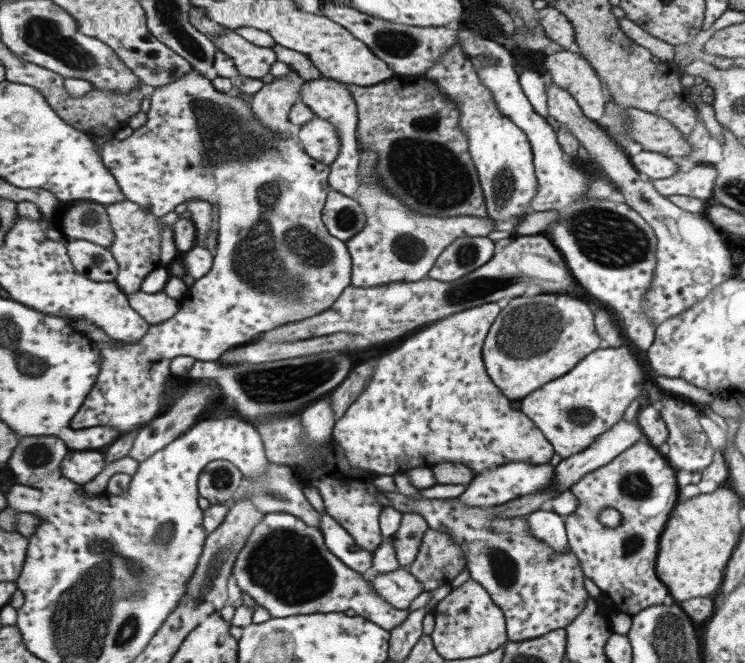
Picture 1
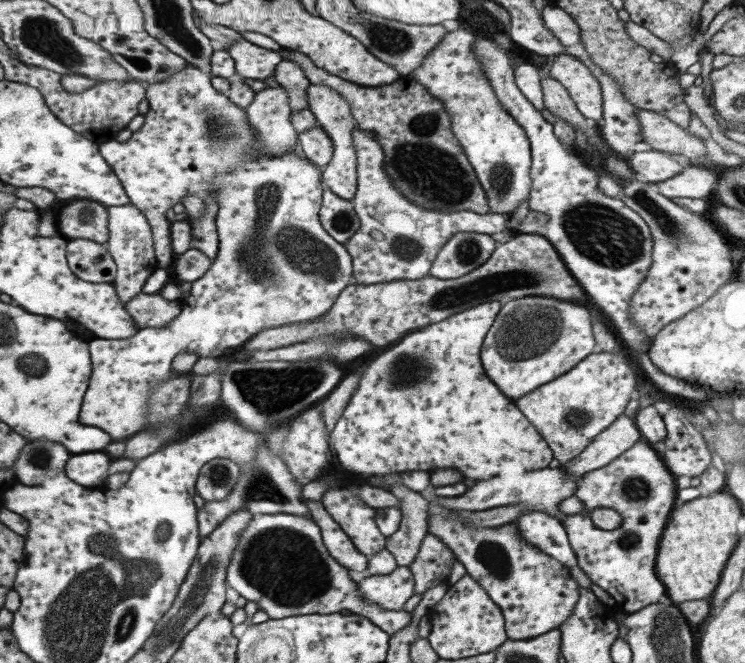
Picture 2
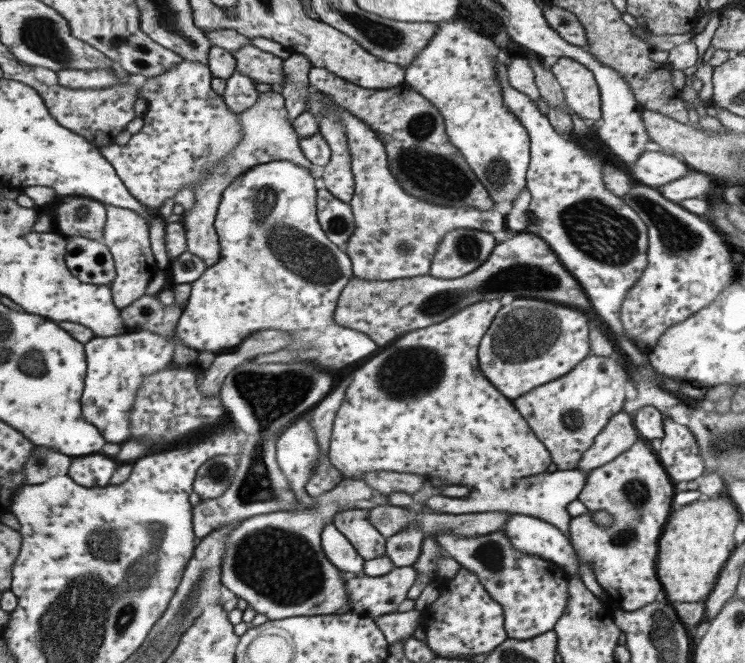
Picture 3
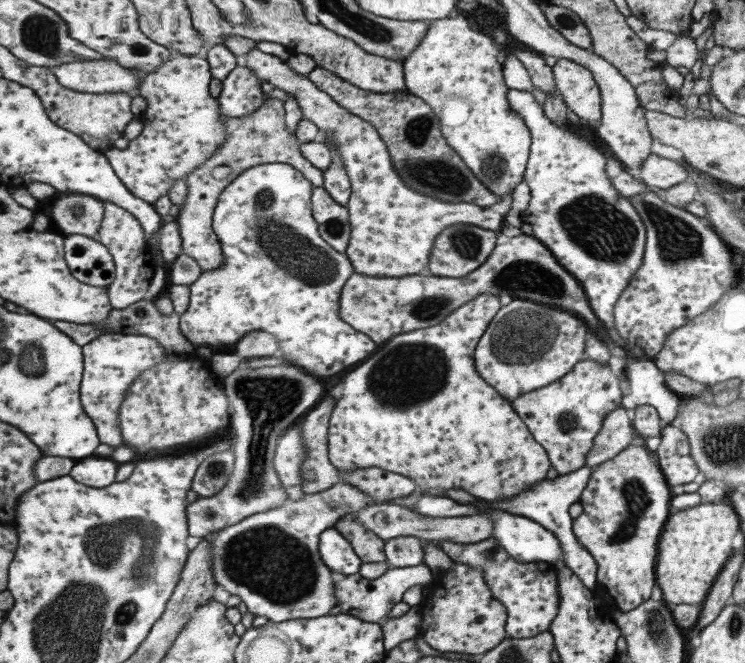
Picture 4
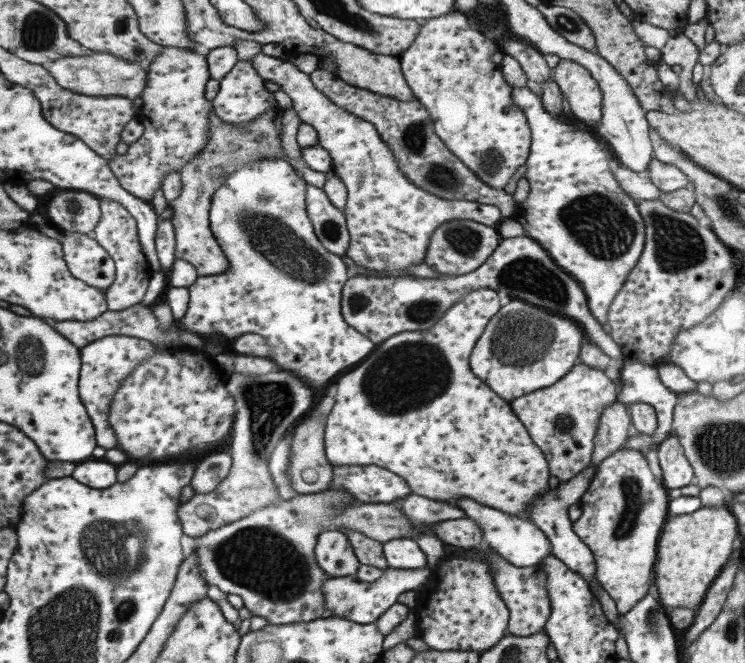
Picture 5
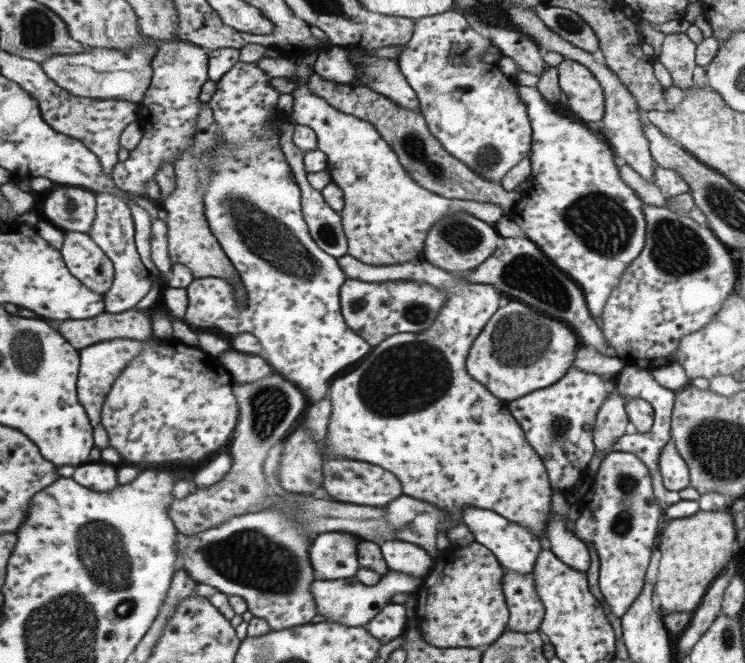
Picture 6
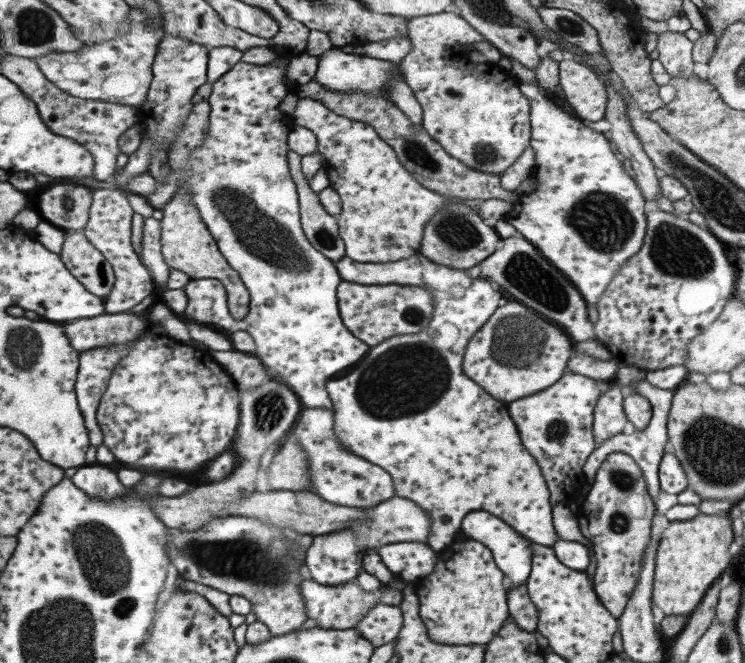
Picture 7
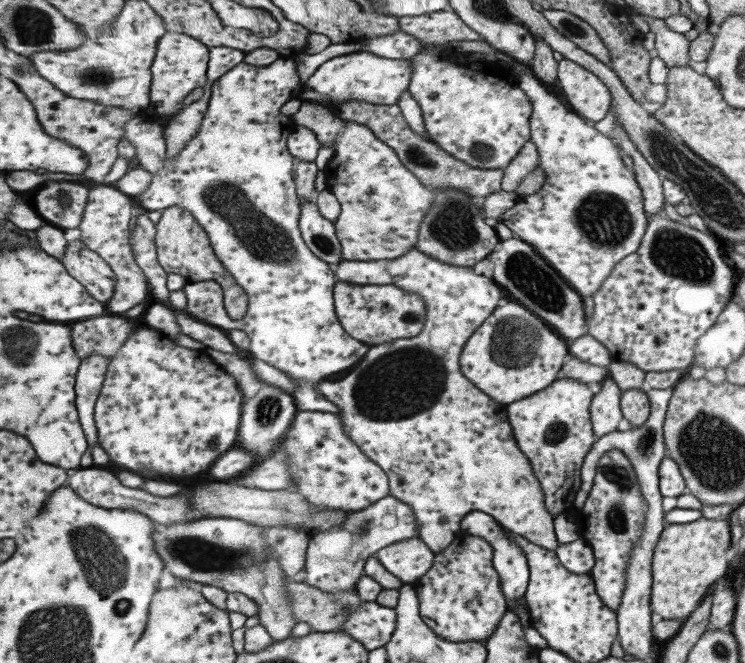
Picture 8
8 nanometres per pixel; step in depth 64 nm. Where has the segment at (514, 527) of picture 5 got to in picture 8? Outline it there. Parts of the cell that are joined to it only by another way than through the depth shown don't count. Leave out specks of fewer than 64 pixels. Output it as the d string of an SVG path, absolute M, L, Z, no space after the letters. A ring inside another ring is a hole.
M470 512L464 518L462 531L467 531L475 536L483 537L493 545L495 568L497 572L500 573L501 580L503 581L503 588L505 596L508 598L509 608L511 602L515 602L515 600L517 600L517 604L519 604L519 600L523 600L523 596L526 596L531 572L527 554L523 552L523 546L515 544L515 542L507 536L507 529L505 529L496 518L493 518L491 514L487 514L487 512Z

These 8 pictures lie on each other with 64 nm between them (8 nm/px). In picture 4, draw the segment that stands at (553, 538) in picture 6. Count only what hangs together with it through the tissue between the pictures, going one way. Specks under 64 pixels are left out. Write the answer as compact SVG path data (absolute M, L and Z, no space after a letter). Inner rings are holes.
M584 466L571 474L558 474L556 478L543 480L543 482L536 484L535 487L525 490L523 494L513 496L513 500L505 500L505 502L503 500L501 502L487 502L487 500L483 501L478 499L474 504L461 504L461 502L457 502L457 500L453 500L451 497L445 495L425 494L415 503L412 510L415 510L421 516L427 516L427 518L469 516L481 514L485 509L503 509L516 515L529 517L534 522L546 527L547 530L557 534L557 538L561 540L563 556L567 560L566 565L570 569L573 569L573 572L577 573L577 576L581 577L585 588L595 588L598 584L596 579L596 564L593 557L587 552L587 549L581 546L579 537L575 535L575 519L570 513L570 506L575 502L580 502L581 492L583 492L583 488L585 488L591 472L593 472L593 467Z

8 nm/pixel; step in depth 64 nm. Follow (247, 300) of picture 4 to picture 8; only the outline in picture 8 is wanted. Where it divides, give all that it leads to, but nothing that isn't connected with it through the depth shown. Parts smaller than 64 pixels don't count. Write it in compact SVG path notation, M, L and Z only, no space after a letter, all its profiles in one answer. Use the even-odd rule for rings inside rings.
M355 52L353 54L345 54L344 56L337 56L327 62L323 62L323 66L319 66L315 70L315 74L308 78L306 84L301 81L301 76L299 76L299 70L297 70L297 65L295 65L294 58L280 58L276 60L271 66L267 67L255 67L253 65L248 65L245 61L241 62L232 68L227 74L224 74L217 82L212 84L212 96L210 100L210 105L208 112L205 115L205 120L203 125L201 125L201 131L199 131L199 136L193 141L189 141L189 146L185 150L181 151L181 154L177 155L175 159L166 159L166 168L160 172L160 174L152 174L153 179L150 186L147 187L146 191L139 193L134 198L138 201L140 206L149 210L166 210L173 206L179 206L179 208L185 208L189 212L193 212L193 216L197 218L197 222L205 228L205 232L209 234L209 240L212 241L212 248L216 253L216 256L220 258L220 262L227 268L228 272L235 278L237 285L248 293L249 304L248 304L248 315L246 315L241 321L235 321L229 317L228 310L225 307L225 294L223 288L216 281L206 281L199 283L189 283L184 289L185 294L188 298L188 306L185 312L197 319L198 321L203 321L209 325L219 327L224 329L226 332L230 330L243 330L251 338L251 348L249 352L255 355L259 360L264 360L265 362L272 364L275 368L281 368L281 371L287 373L290 378L294 379L294 382L298 384L298 388L294 394L297 408L299 411L313 411L313 412L333 412L339 414L341 409L337 405L329 400L327 396L318 392L316 388L319 384L323 384L325 379L331 374L337 374L337 372L343 372L343 370L349 370L351 366L356 366L356 364L364 358L364 356L369 352L370 346L353 338L344 326L340 324L340 318L336 314L336 285L340 282L339 278L336 276L334 265L329 264L327 261L321 260L317 257L312 249L309 249L307 241L304 239L304 234L301 232L300 228L300 216L302 214L302 206L300 202L299 194L297 194L297 184L296 178L293 176L293 170L297 167L295 164L295 158L289 150L288 140L289 136L295 126L293 125L293 117L281 114L281 108L293 100L295 96L298 96L302 91L304 86L309 86L313 88L315 92L321 92L327 100L333 102L333 106L328 106L332 109L333 114L336 114L335 104L343 104L343 102L349 102L349 100L363 100L365 102L371 102L371 104L389 104L393 106L399 104L401 96L407 92L410 88L411 78L413 78L413 65L411 61L405 59L393 60L389 58L381 58L373 54L373 52Z

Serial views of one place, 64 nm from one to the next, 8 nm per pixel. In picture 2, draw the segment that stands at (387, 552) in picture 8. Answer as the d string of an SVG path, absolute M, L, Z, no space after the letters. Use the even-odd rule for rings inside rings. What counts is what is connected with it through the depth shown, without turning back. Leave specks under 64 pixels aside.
M395 486L390 491L401 500L403 521L399 530L393 536L388 537L386 548L389 548L389 552L395 556L399 567L409 567L416 562L424 538L431 532L429 510L432 508L432 503L425 500L421 492L415 492L413 488Z

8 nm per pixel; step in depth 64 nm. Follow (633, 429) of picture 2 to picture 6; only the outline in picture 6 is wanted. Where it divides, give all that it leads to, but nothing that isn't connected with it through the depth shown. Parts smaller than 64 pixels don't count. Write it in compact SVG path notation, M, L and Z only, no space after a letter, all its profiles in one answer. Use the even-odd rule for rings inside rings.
M617 394L605 397L595 417L592 430L592 443L597 451L607 451L615 439L625 434L628 418L624 410L625 399Z

